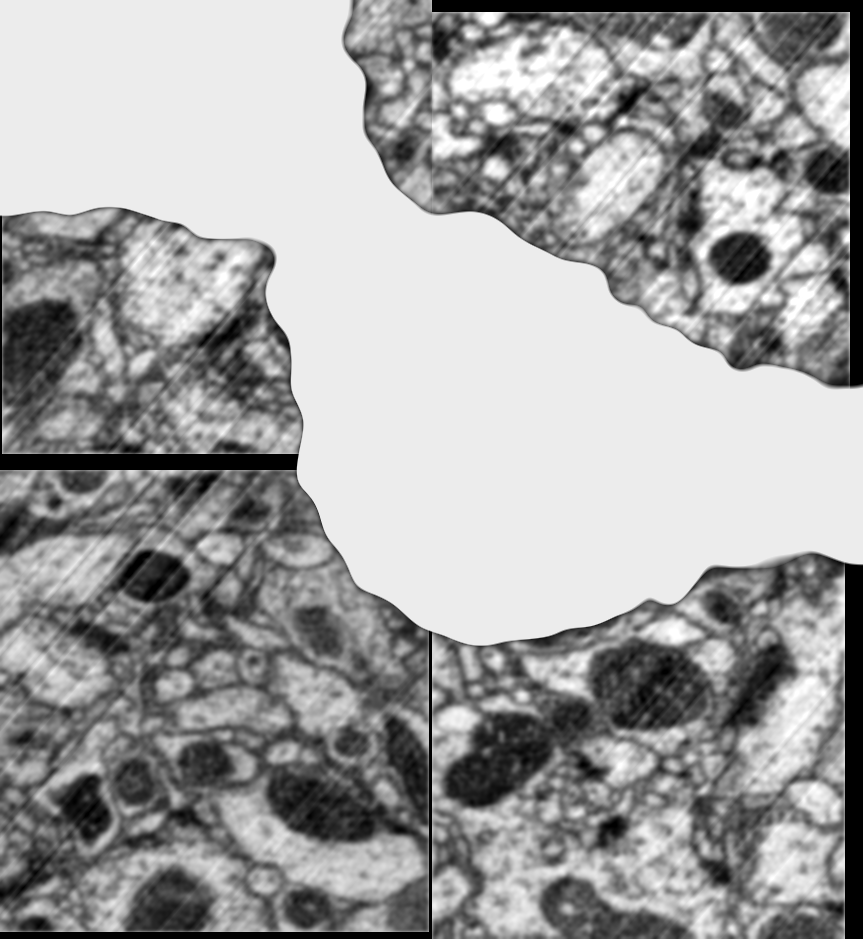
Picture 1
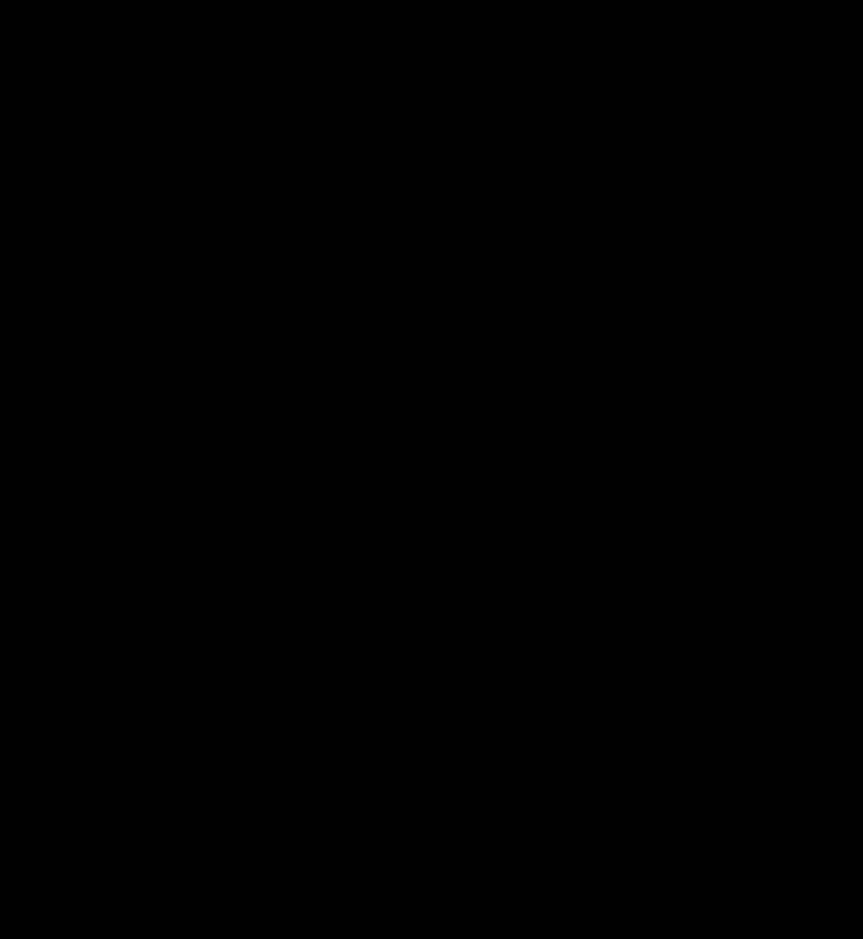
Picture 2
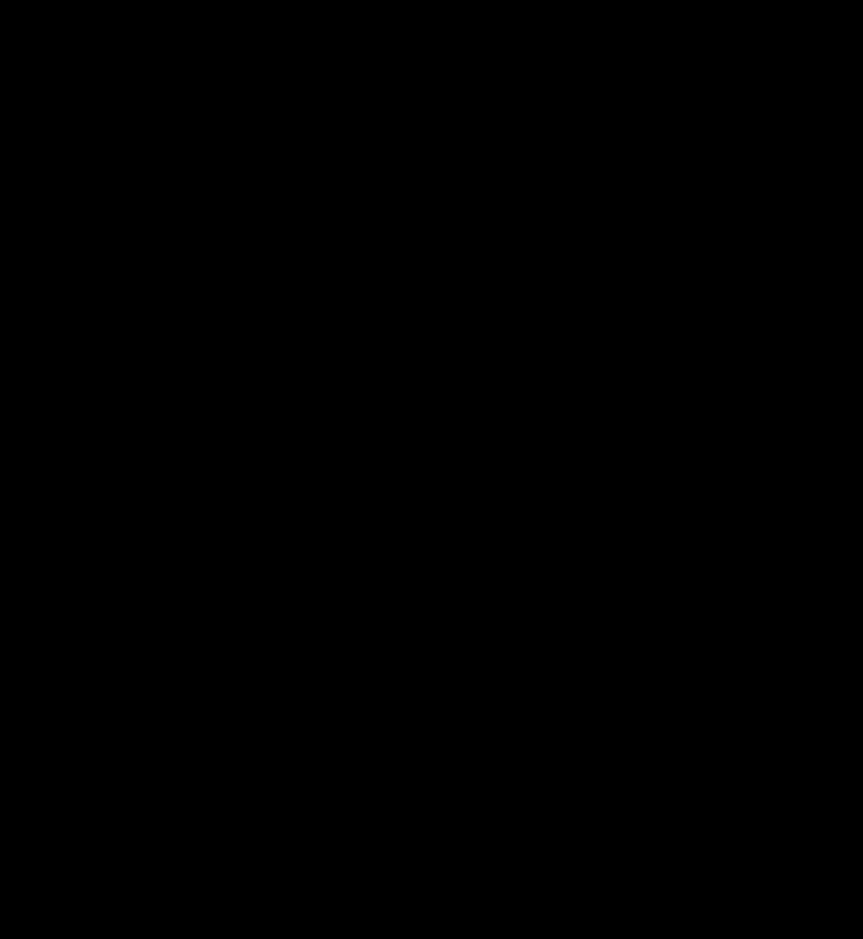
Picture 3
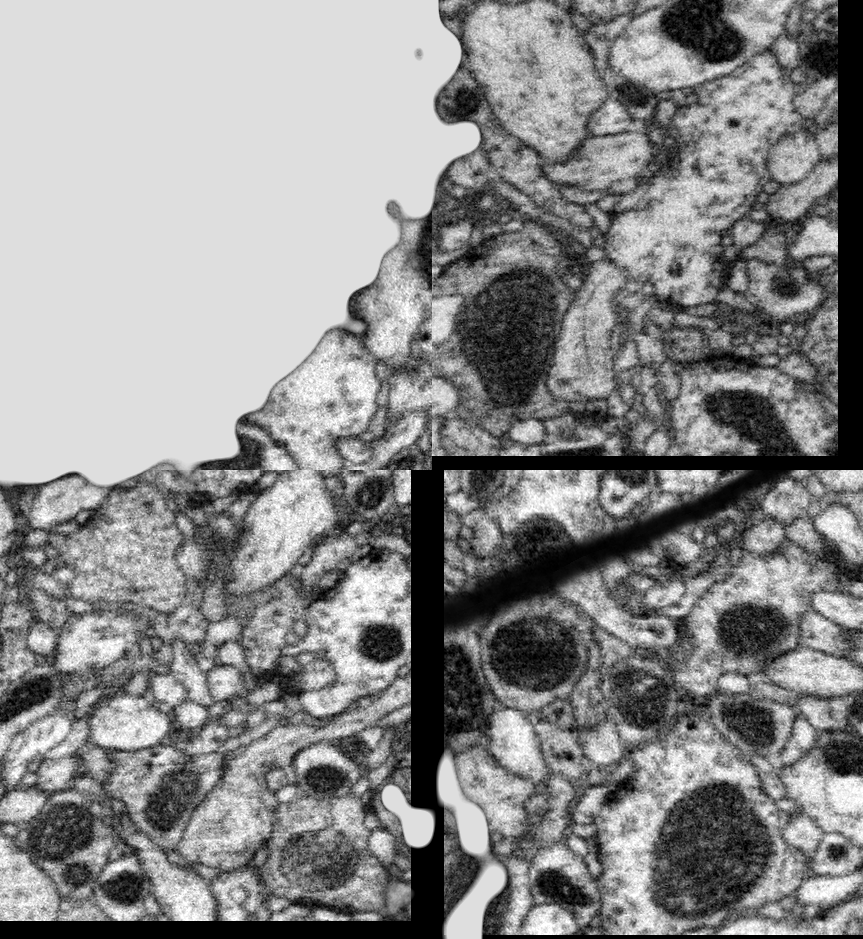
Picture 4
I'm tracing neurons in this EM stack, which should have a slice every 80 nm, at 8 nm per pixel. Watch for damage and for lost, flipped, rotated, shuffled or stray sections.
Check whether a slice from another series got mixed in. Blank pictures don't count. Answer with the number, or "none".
none

